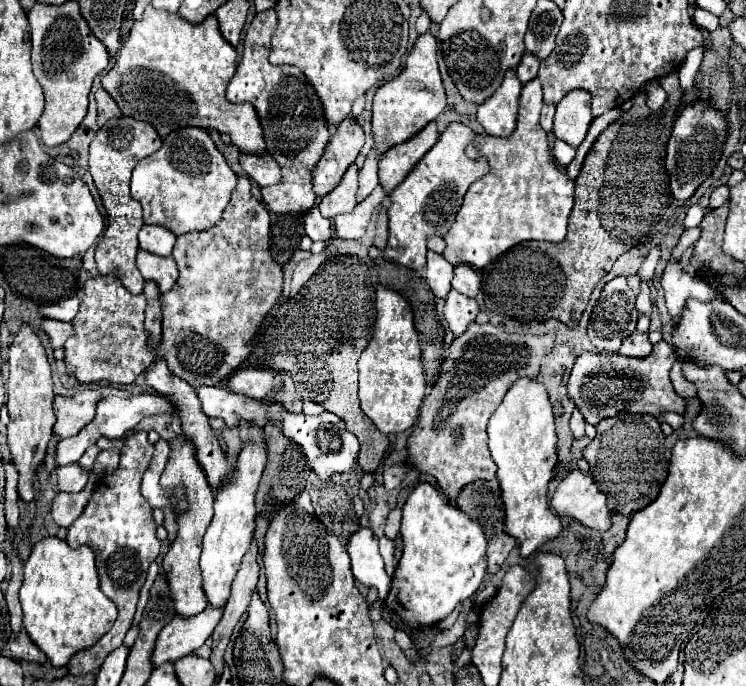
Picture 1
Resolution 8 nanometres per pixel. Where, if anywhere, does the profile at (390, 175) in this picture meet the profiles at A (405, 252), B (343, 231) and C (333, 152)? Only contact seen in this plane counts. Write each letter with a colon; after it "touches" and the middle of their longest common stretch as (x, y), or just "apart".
A: touches (416, 164)
B: touches (384, 188)
C: apart

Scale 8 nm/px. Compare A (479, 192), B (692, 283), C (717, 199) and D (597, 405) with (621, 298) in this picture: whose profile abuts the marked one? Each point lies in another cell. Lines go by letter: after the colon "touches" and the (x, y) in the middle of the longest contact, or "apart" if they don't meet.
A: apart
B: apart
C: apart
D: touches (607, 351)

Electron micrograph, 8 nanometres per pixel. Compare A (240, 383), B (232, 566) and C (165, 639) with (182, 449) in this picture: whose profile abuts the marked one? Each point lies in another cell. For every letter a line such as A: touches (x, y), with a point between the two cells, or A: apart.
A: apart
B: touches (201, 551)
C: touches (193, 616)

